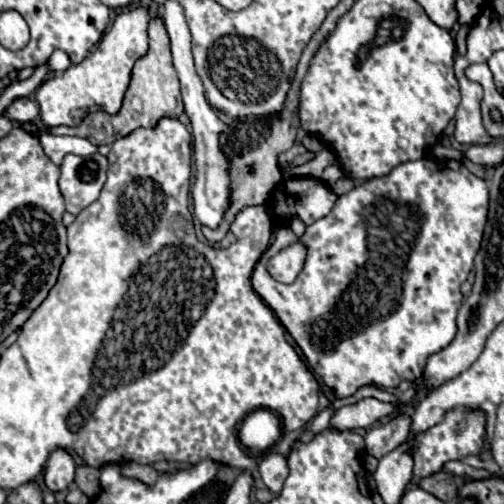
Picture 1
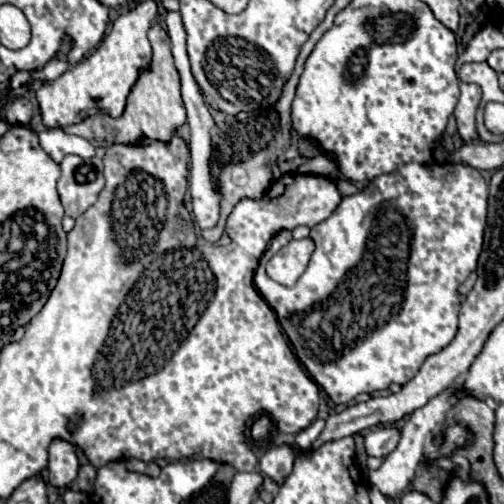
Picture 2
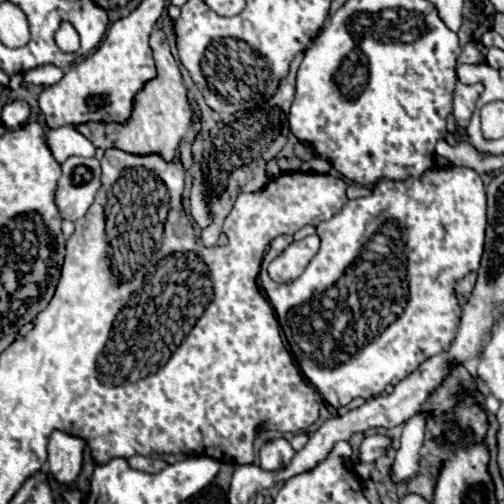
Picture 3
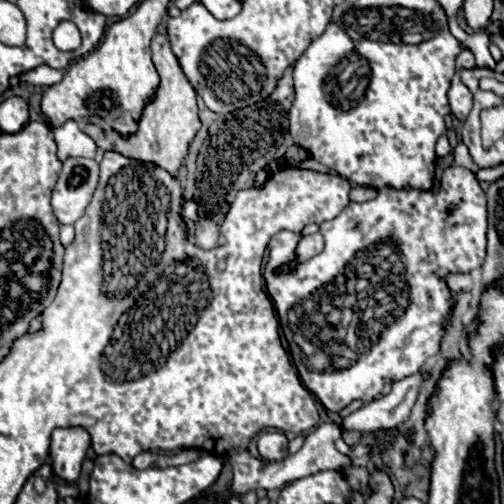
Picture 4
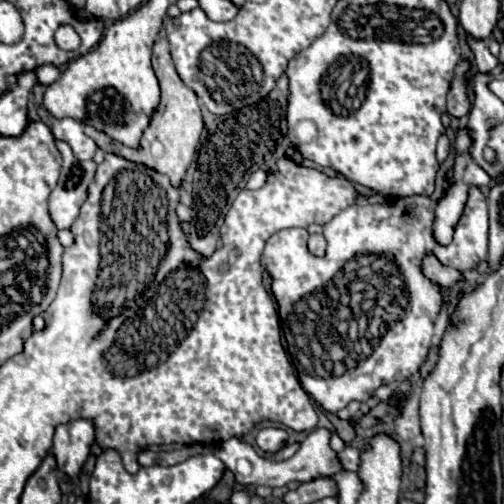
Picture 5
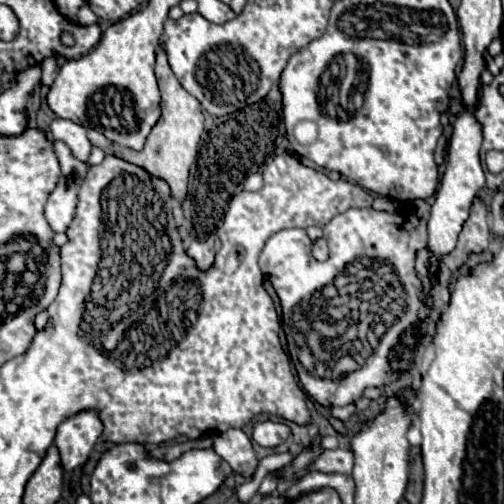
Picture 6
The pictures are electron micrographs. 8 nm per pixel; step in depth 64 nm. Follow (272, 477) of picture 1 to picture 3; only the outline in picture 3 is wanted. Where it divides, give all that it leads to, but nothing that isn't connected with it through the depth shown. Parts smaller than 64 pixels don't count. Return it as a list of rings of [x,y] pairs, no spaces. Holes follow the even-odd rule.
[[[284,438],[272,440],[266,446],[262,446],[262,450],[260,450],[260,468],[276,472],[276,470],[288,466],[292,458],[294,458],[294,448],[288,444],[288,440],[284,440]]]

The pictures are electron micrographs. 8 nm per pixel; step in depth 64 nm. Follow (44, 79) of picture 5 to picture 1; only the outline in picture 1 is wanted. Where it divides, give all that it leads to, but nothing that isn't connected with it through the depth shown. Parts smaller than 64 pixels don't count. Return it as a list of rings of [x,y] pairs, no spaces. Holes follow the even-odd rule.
[[[54,50],[54,54],[50,56],[50,70],[52,72],[64,72],[70,66],[70,58],[64,50]]]

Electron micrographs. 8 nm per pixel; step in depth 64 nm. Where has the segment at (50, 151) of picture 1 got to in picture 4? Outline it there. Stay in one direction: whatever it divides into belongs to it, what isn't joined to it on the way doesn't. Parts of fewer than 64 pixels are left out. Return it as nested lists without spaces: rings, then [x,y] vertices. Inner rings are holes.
[[[66,122],[58,128],[52,128],[56,146],[58,146],[58,158],[64,162],[70,156],[84,156],[84,158],[94,158],[96,154],[96,144],[90,136],[86,136],[76,122]]]

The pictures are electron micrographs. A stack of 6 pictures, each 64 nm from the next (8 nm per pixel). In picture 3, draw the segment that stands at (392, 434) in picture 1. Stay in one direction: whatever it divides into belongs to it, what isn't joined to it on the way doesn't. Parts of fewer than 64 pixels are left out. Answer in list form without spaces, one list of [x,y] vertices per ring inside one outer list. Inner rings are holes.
[[[374,434],[374,436],[366,436],[362,446],[360,446],[360,460],[362,462],[372,462],[378,460],[380,456],[386,454],[386,450],[390,448],[392,440],[384,434]]]

